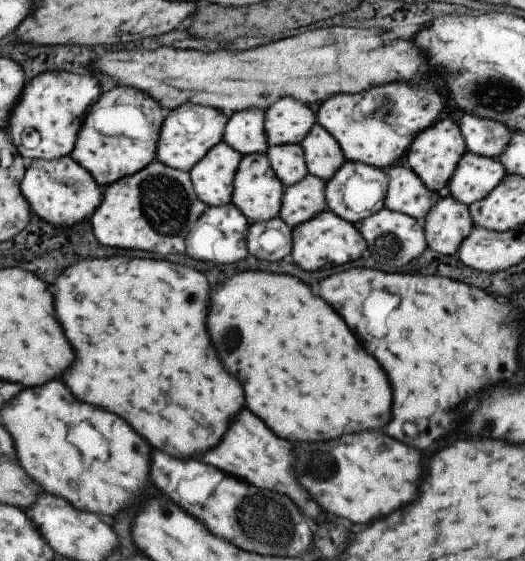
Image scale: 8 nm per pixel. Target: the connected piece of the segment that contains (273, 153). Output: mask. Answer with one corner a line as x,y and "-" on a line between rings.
300,144
271,145
266,155
285,187
301,182
310,173

